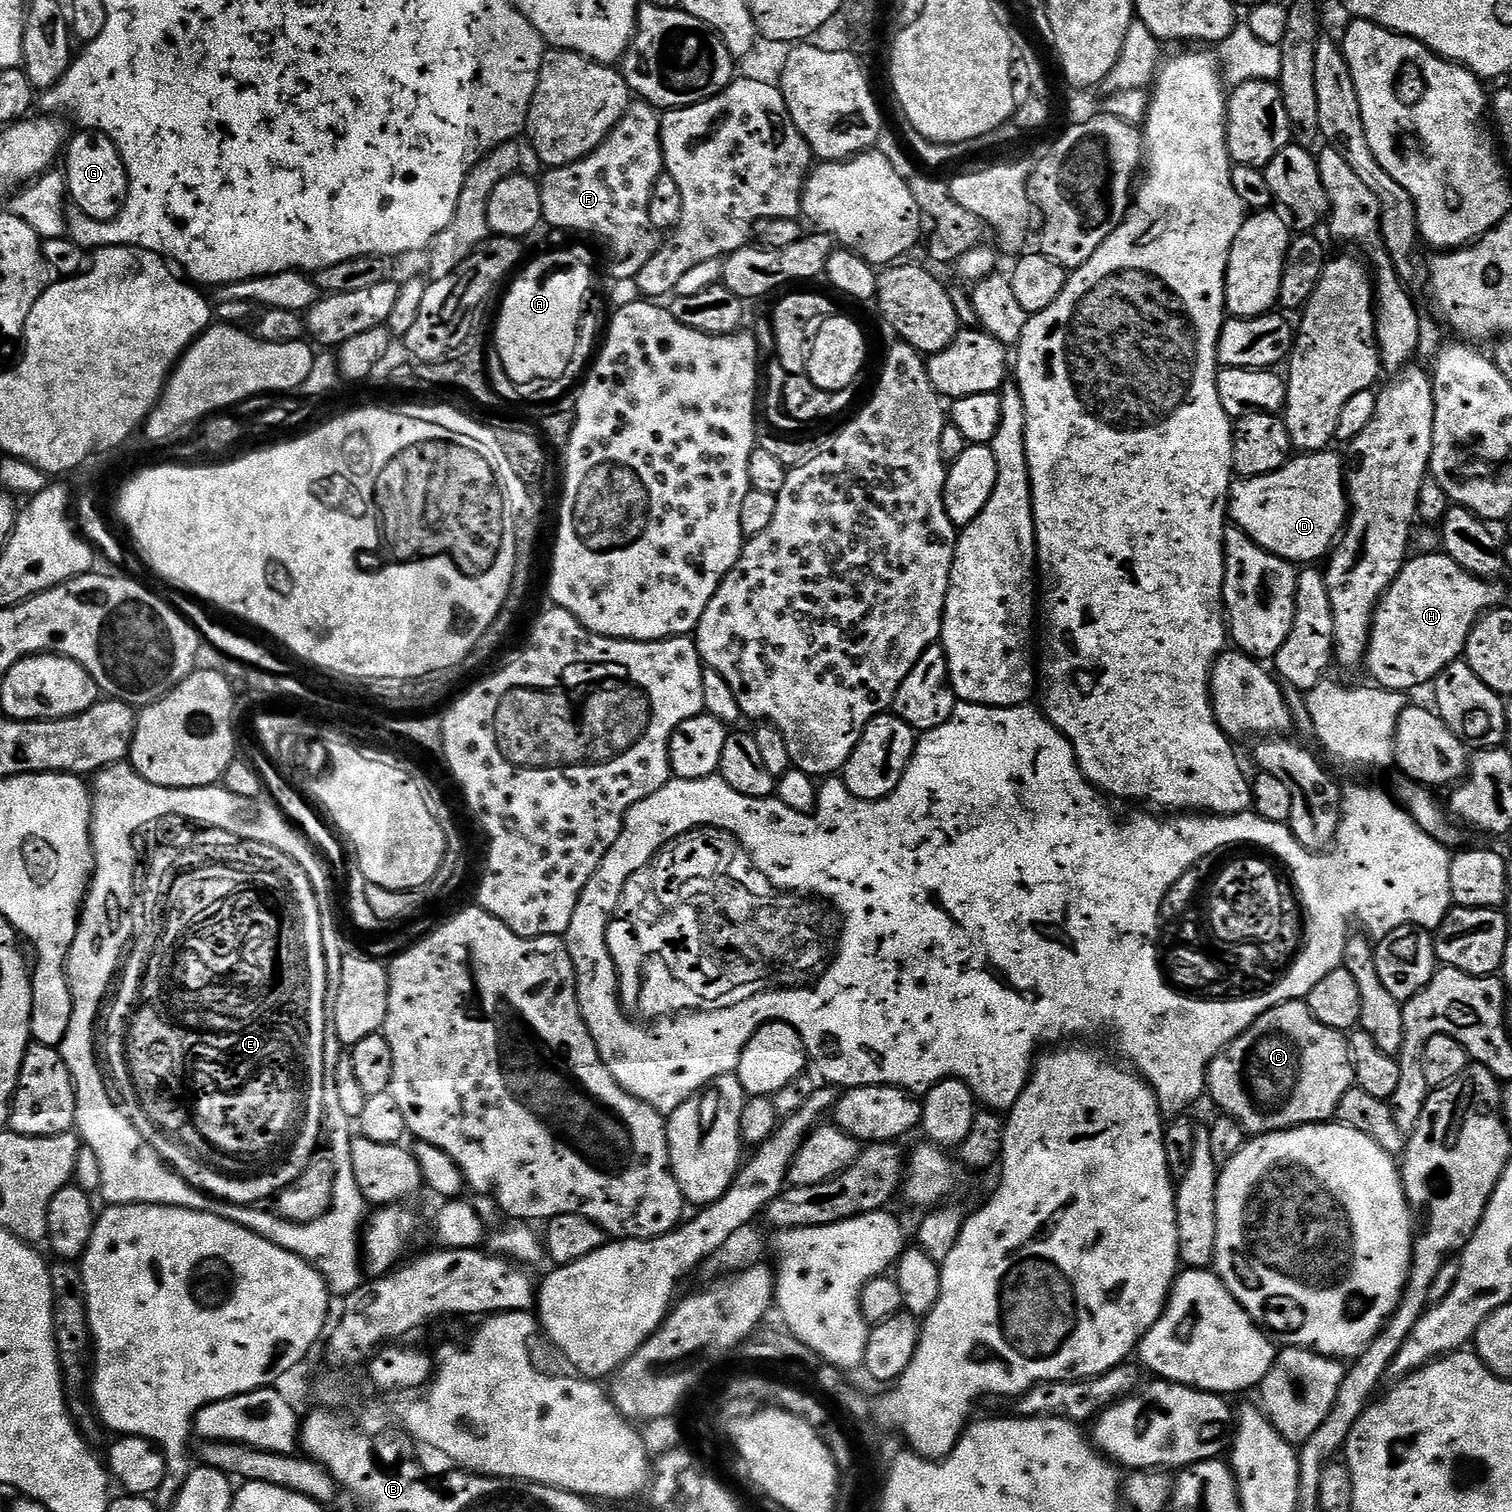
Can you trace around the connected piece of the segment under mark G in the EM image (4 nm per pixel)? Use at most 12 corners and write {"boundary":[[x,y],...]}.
{"boundary":[[80,130],[62,160],[71,203],[113,220],[128,175],[106,134]]}

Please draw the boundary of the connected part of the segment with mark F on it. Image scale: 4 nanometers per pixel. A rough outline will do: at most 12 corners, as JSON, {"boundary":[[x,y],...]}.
{"boundary":[[629,103],[585,160],[539,181],[543,223],[601,236],[613,281],[662,240],[661,113]]}

